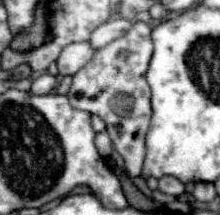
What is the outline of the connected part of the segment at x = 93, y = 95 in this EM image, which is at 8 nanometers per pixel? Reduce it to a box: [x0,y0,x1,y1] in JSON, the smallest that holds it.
[69,21,153,179]

